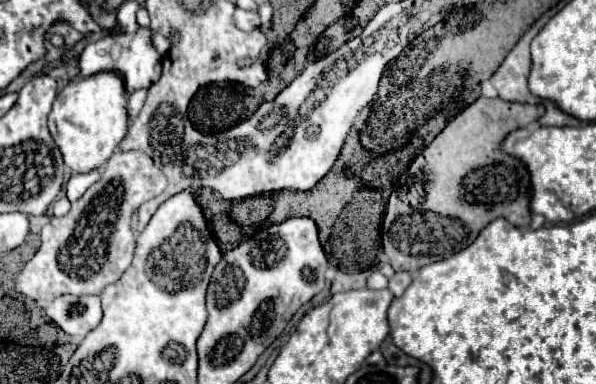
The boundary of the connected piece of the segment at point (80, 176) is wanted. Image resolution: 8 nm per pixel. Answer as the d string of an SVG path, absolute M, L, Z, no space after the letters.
M94 169L94 171L90 171L90 173L74 173L74 175L68 179L68 183L66 183L66 195L68 195L68 199L70 199L70 201L80 199L80 197L84 195L84 191L100 179L100 175L102 175L100 169Z

